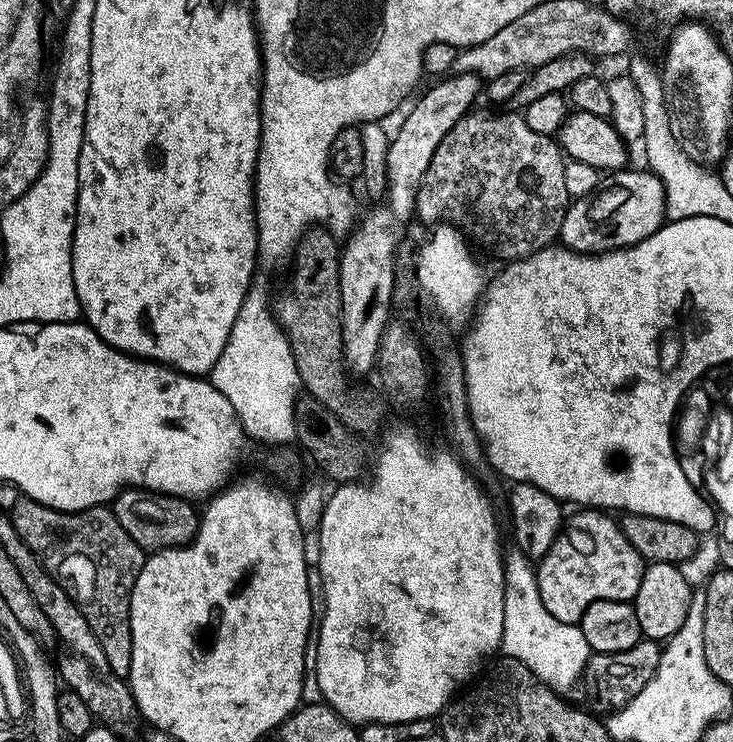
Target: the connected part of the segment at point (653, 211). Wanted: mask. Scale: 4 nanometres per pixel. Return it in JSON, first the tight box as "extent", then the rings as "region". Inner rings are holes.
{"extent":[559,170,666,254],"region":[[[651,170],[615,173],[612,185],[601,187],[590,196],[572,200],[560,227],[559,243],[571,252],[599,254],[616,248],[630,248],[650,238],[666,220],[664,183]]]}

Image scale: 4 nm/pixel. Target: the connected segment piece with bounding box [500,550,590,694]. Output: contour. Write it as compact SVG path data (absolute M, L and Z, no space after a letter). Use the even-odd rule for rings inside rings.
M520 551L507 553L504 561L504 601L502 602L502 642L503 655L517 659L529 667L553 690L564 694L567 688L581 683L584 667L590 655L586 638L579 624L558 622L546 606L542 606L542 594L538 590L536 568L533 561Z

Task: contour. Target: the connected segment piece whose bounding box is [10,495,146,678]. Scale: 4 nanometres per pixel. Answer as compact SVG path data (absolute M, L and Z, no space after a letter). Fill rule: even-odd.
M21 495L20 500L10 513L10 519L14 530L34 550L34 554L44 564L44 569L70 594L70 598L82 610L86 622L90 622L90 630L94 630L94 638L102 646L102 654L106 654L106 662L110 662L110 670L115 676L126 678L130 674L130 662L132 661L132 627L130 626L130 598L134 590L134 582L138 582L138 574L142 570L146 554L122 530L118 518L114 518L111 507L101 506L87 508L81 512L60 512L57 508L51 508L45 504L39 504L31 500L29 496Z

